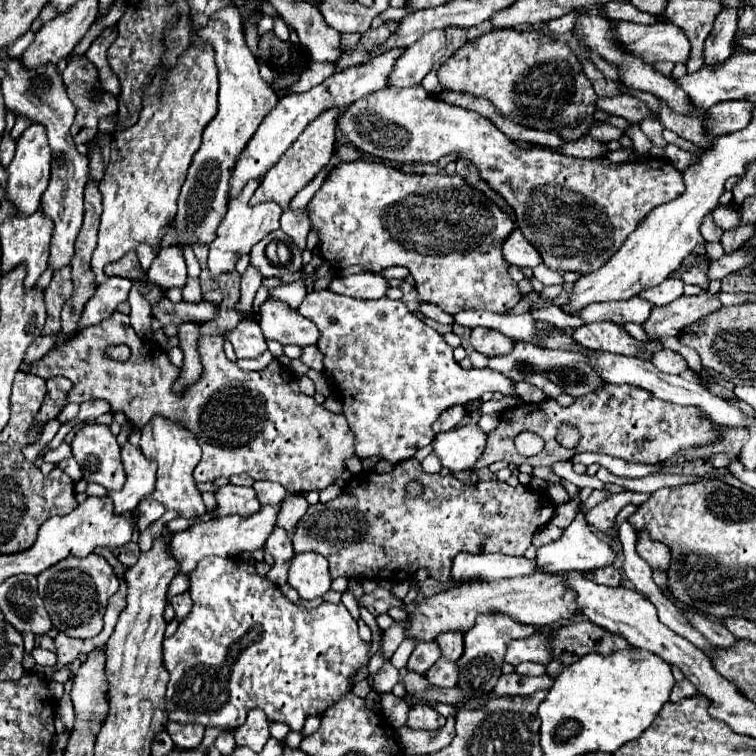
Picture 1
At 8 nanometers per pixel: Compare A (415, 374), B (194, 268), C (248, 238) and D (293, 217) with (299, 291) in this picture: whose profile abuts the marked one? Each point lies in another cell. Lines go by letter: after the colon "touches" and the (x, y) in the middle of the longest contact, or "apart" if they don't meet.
A: touches (303, 299)
B: apart
C: apart
D: apart

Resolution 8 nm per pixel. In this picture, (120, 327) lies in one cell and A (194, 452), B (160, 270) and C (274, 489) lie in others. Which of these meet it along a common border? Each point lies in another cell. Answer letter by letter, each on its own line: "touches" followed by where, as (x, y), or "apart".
A: touches (185, 428)
B: apart
C: touches (275, 482)

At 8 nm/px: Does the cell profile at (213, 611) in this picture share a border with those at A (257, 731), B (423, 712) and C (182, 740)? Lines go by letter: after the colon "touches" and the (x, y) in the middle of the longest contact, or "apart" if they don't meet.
A: touches (247, 715)
B: apart
C: touches (187, 724)

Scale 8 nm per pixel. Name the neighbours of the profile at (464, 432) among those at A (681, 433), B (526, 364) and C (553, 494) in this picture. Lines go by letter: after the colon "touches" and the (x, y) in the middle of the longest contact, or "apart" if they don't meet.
A: touches (482, 452)
B: apart
C: apart

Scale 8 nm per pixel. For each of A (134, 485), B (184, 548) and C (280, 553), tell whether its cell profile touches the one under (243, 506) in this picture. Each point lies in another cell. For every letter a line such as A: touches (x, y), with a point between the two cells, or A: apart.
A: apart
B: touches (239, 516)
C: apart

